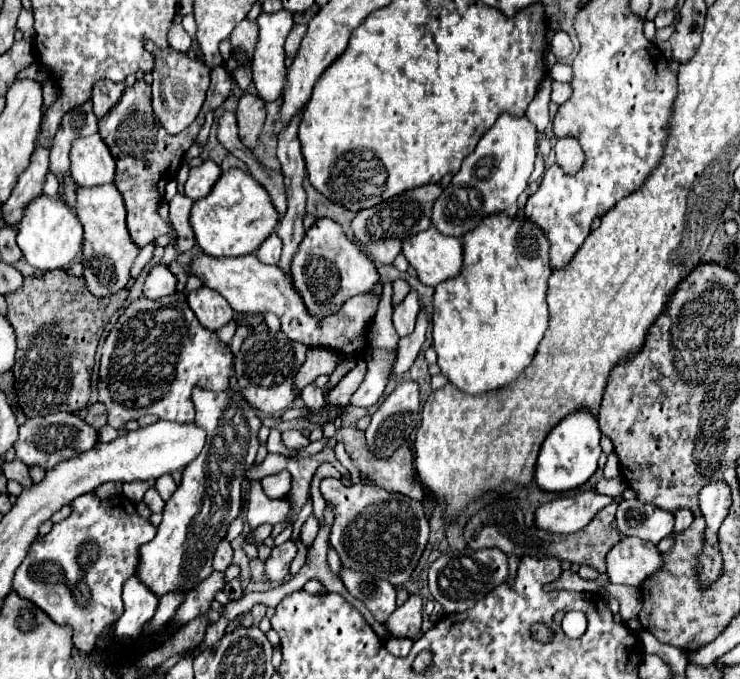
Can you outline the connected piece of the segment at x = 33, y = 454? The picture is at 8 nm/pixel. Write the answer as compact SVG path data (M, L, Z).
M56 413L56 415L28 419L20 427L20 435L18 441L14 443L14 449L16 449L16 457L22 459L28 467L40 465L44 469L52 469L56 463L72 459L74 455L92 449L96 441L98 441L98 433L90 425L86 425L80 417L72 413Z

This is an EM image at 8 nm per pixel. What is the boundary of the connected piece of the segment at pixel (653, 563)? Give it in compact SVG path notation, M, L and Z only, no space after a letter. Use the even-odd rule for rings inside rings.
M622 537L606 555L606 573L612 583L640 587L646 577L660 569L662 555L656 545L638 537Z

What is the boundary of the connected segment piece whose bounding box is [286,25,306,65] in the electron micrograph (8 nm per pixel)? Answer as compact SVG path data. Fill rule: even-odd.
M294 25L294 27L292 27L292 31L290 31L290 35L288 35L288 41L286 41L286 63L288 63L288 65L292 63L298 47L300 47L300 41L302 41L304 33L306 33L306 25Z

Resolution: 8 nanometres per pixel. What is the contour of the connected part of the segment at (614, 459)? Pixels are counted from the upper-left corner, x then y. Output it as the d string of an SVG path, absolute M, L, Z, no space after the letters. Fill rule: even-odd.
M608 453L608 461L606 461L606 467L604 467L604 477L612 479L612 477L618 477L618 475L620 475L618 455L616 453Z

